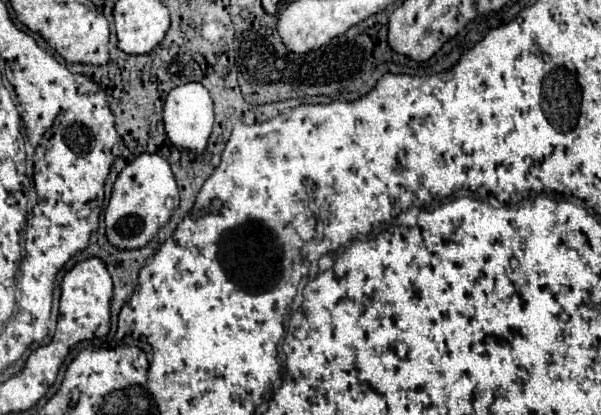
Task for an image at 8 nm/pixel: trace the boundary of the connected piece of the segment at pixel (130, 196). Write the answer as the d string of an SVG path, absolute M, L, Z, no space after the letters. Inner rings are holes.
M144 152L118 174L112 186L112 196L104 214L106 236L110 244L118 248L126 250L142 248L154 238L158 228L170 220L176 206L178 206L178 186L168 160L158 154ZM168 200L172 200L172 208L168 206Z

